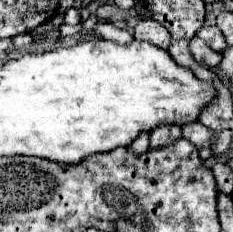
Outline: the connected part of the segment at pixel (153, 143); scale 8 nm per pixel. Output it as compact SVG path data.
M160 124L156 128L152 128L150 132L150 148L160 148L166 146L170 142L174 142L176 138L182 138L182 128L176 124Z

